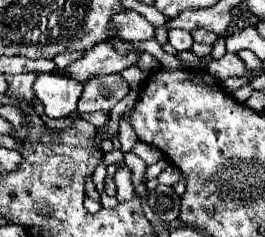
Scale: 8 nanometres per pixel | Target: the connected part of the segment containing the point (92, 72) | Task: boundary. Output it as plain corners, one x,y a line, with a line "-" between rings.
99,42
97,46
87,50
83,58
69,64
63,72
67,76
75,78
77,82
85,84
91,76
97,76
97,74
123,72
125,68
135,66
137,60
139,60
139,52
135,52
135,50
127,52
127,54
119,54
119,50
115,50
111,46
111,42

